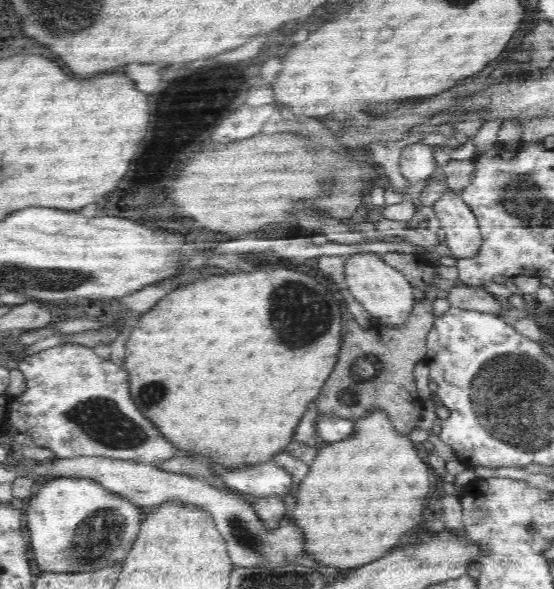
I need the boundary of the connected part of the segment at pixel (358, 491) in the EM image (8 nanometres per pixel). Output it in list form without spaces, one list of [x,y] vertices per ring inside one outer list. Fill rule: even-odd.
[[[372,411],[366,418],[356,420],[355,425],[354,436],[318,449],[316,458],[309,466],[309,473],[295,486],[296,505],[289,516],[306,537],[304,547],[313,565],[349,570],[370,563],[378,557],[381,558],[384,553],[388,554],[390,547],[394,543],[399,544],[403,540],[400,537],[416,527],[422,519],[422,497],[430,489],[432,474],[428,463],[422,463],[424,459],[416,456],[416,449],[408,435],[394,430],[393,422],[390,422],[384,411]],[[398,455],[402,455],[404,461],[398,463]]]

